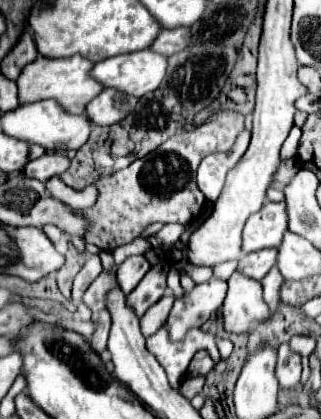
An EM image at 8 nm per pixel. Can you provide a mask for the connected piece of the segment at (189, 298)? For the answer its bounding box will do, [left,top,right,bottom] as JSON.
[168,276,226,340]

